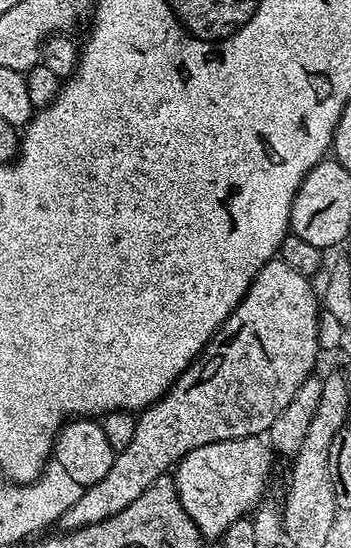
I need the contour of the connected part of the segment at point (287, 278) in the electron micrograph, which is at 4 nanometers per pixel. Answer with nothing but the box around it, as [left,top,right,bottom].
[59,260,321,531]

